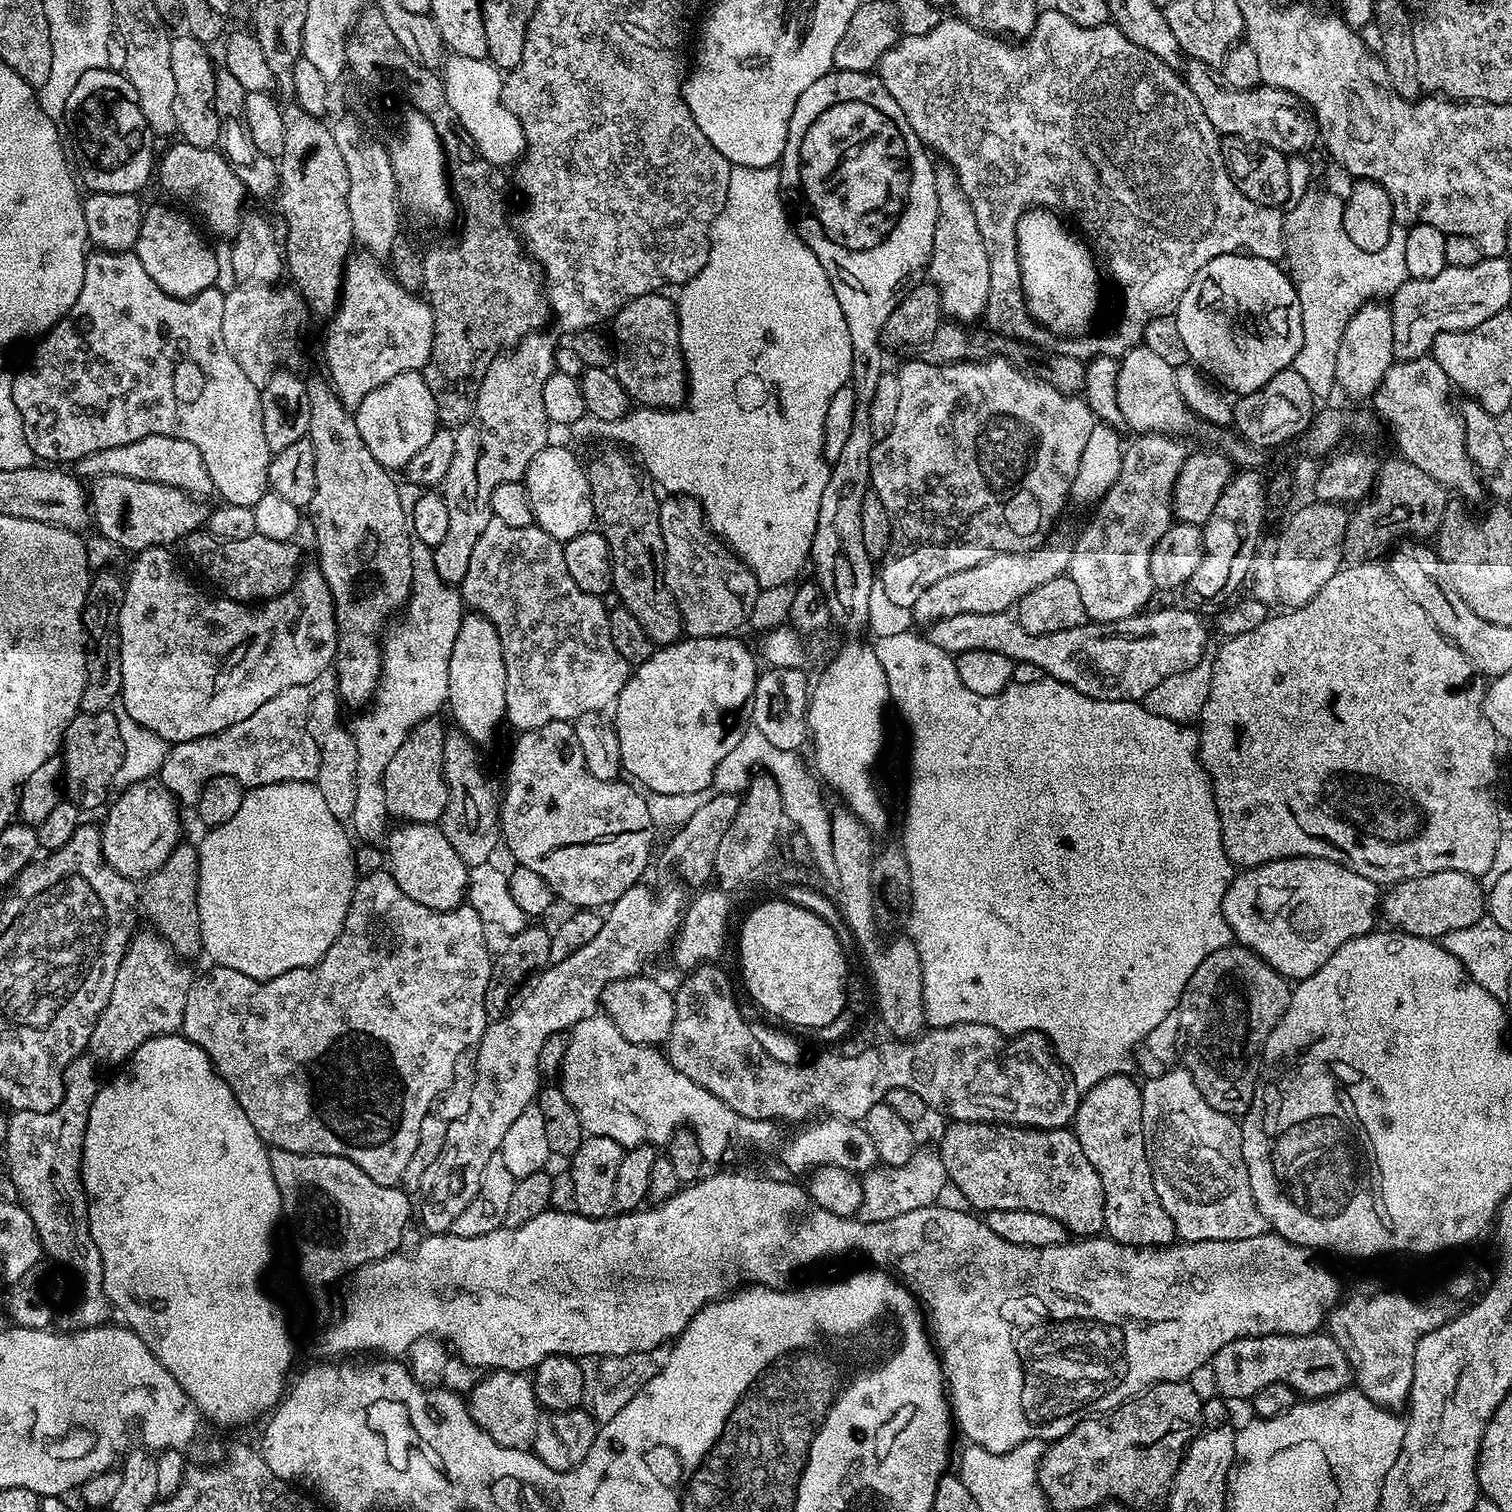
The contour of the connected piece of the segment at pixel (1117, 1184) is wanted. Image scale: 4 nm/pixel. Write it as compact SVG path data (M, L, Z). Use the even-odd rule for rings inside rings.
M1131 1075L1111 1076L1089 1092L1083 1093L1076 1111L1074 1131L1078 1142L1082 1142L1082 1151L1090 1158L1090 1166L1098 1170L1098 1178L1102 1178L1104 1191L1104 1232L1120 1244L1129 1244L1135 1248L1162 1248L1177 1239L1174 1222L1170 1222L1170 1214L1162 1206L1158 1198L1158 1190L1154 1190L1152 1165L1148 1163L1144 1135L1142 1134L1142 1094L1141 1085L1132 1081Z

